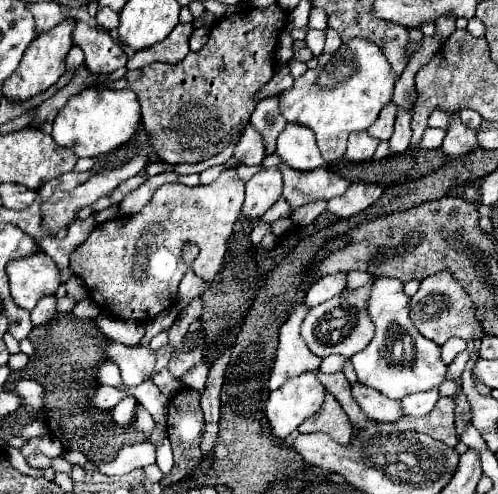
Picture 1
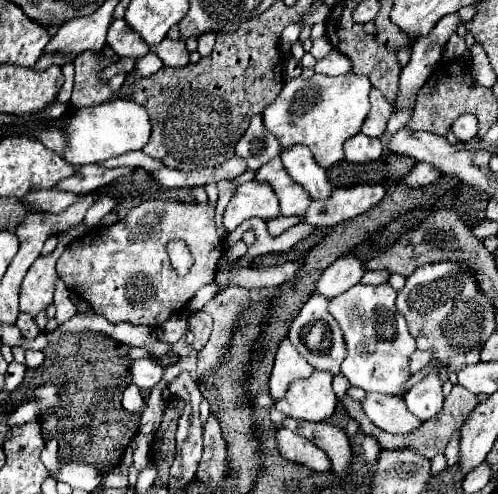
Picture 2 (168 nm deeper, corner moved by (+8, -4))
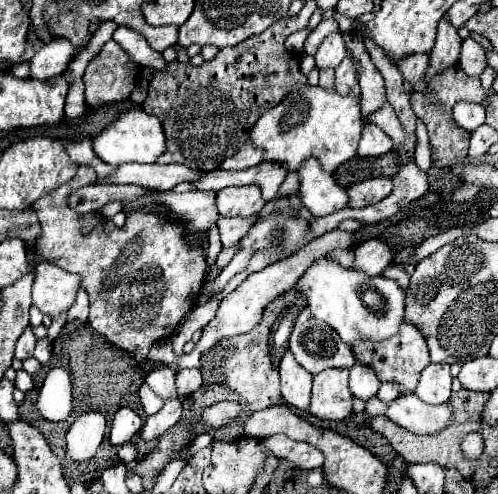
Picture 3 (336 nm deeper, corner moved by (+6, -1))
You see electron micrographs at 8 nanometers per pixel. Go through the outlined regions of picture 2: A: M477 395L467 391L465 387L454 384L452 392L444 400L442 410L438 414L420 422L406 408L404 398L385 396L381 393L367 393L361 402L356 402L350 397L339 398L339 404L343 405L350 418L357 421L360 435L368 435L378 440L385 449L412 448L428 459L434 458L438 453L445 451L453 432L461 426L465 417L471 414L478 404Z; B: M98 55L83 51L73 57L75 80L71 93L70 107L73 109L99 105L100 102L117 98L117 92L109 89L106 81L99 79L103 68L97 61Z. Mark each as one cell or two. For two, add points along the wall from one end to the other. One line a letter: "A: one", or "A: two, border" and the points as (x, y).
A: two, border (361, 402), (360, 408), (363, 414), (377, 427), (387, 432), (409, 432), (421, 422)
B: one

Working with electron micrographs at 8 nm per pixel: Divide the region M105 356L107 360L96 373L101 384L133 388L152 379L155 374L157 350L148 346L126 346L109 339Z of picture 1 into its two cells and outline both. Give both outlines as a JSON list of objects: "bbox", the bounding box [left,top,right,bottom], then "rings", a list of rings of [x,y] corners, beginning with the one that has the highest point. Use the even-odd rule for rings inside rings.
[{"bbox":[105,339,157,388],"rings":[[[109,339],[105,356],[118,365],[122,384],[128,388],[152,379],[155,374],[157,350],[149,349],[148,346],[126,346]]]},{"bbox":[96,360,124,387],"rings":[[[106,360],[101,367],[99,367],[96,373],[99,382],[104,385],[111,387],[124,387],[121,379],[121,372],[118,365],[114,361]]]}]

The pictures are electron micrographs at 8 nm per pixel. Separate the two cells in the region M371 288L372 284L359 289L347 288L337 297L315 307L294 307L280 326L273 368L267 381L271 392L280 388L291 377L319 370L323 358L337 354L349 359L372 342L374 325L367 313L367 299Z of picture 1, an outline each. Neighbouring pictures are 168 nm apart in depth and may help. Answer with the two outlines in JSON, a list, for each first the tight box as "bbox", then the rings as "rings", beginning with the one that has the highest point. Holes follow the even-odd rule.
[{"bbox":[300,284,374,359],"rings":[[[372,284],[364,285],[359,289],[347,288],[337,297],[332,297],[320,305],[309,308],[301,324],[300,334],[314,355],[326,358],[337,354],[349,359],[372,342],[374,325],[367,313],[367,299],[371,288]]]},{"bbox":[267,306,323,392],"rings":[[[306,306],[294,307],[280,326],[273,368],[267,381],[271,392],[280,388],[291,377],[319,370],[322,364],[323,358],[310,351],[300,334],[301,324],[308,311]]]}]

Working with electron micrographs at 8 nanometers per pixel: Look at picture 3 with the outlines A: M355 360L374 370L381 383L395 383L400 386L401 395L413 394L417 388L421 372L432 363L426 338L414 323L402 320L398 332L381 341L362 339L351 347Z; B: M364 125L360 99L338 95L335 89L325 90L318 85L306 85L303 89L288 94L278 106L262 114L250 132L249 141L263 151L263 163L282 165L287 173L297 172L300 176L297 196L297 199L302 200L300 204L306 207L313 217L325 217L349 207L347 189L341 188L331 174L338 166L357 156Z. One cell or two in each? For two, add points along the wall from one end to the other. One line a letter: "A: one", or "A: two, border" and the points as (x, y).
A: one
B: two, border (296, 171), (310, 158), (313, 158), (330, 175)

